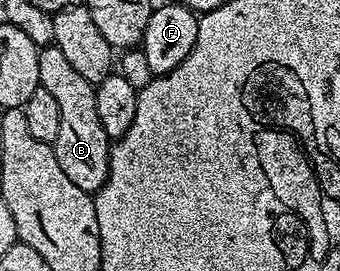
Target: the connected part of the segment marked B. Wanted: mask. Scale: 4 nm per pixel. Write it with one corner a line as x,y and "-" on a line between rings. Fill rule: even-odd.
54,45
40,48
38,61
40,85
58,100
58,137
52,144
52,151
58,157
58,165
66,172
66,177
78,185
78,189
95,193
108,180
110,169
110,140
102,121
98,121
98,105
94,105
96,88
86,77
80,76
66,61
62,49

